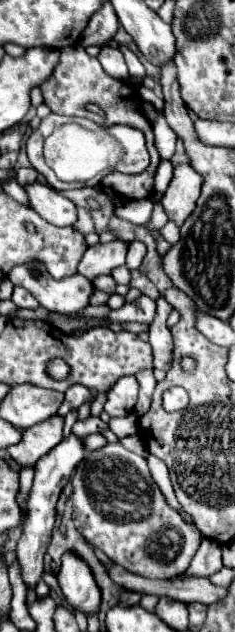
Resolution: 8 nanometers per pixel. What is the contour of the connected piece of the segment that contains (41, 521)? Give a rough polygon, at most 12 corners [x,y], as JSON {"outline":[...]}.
{"outline":[[70,434],[34,466],[18,560],[34,588],[44,572],[56,502],[84,458]]}

